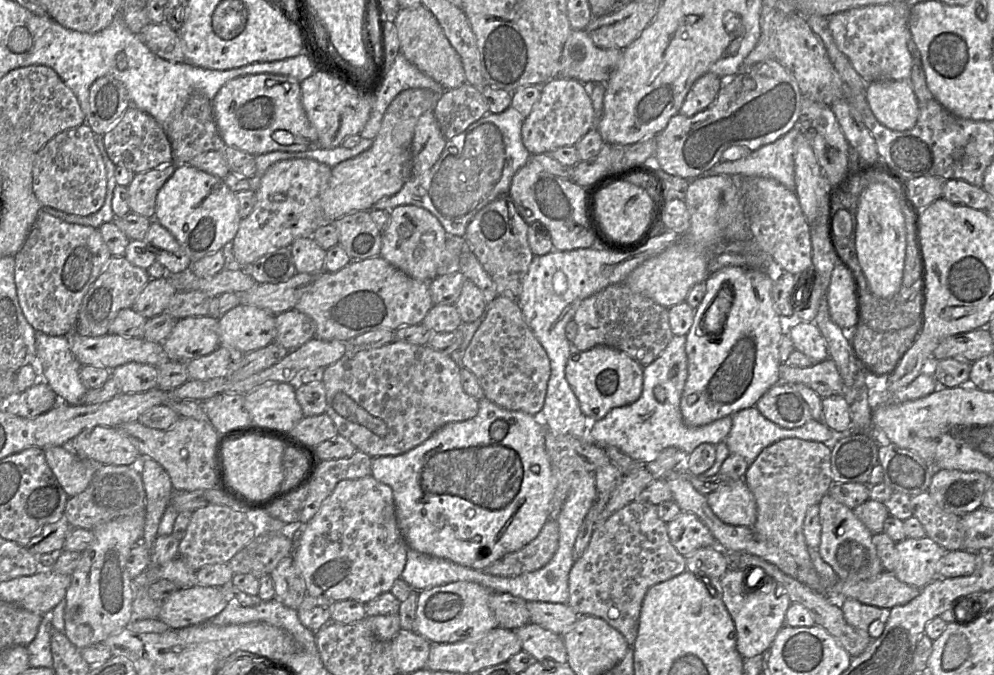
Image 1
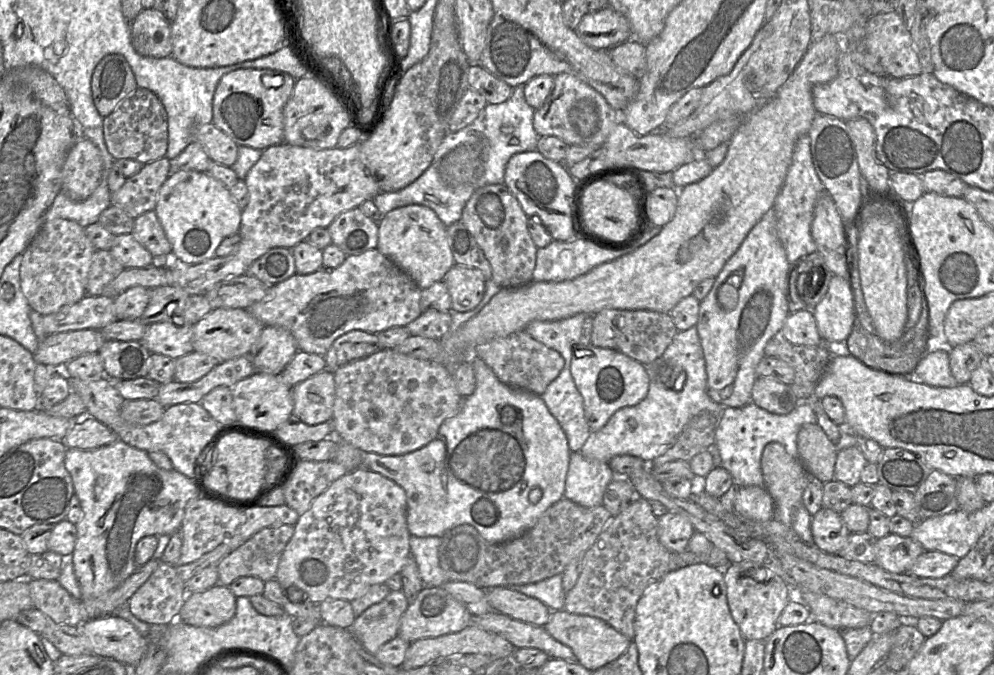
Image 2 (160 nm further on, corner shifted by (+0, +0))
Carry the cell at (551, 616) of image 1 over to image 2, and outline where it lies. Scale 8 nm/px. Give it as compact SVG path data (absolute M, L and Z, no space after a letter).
M497 586L485 590L494 611L536 626L548 623L552 611L538 599L509 587Z

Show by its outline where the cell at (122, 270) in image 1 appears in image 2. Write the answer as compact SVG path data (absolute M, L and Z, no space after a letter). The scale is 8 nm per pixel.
M96 249L88 274L87 295L101 296L103 289L124 267L108 249Z

